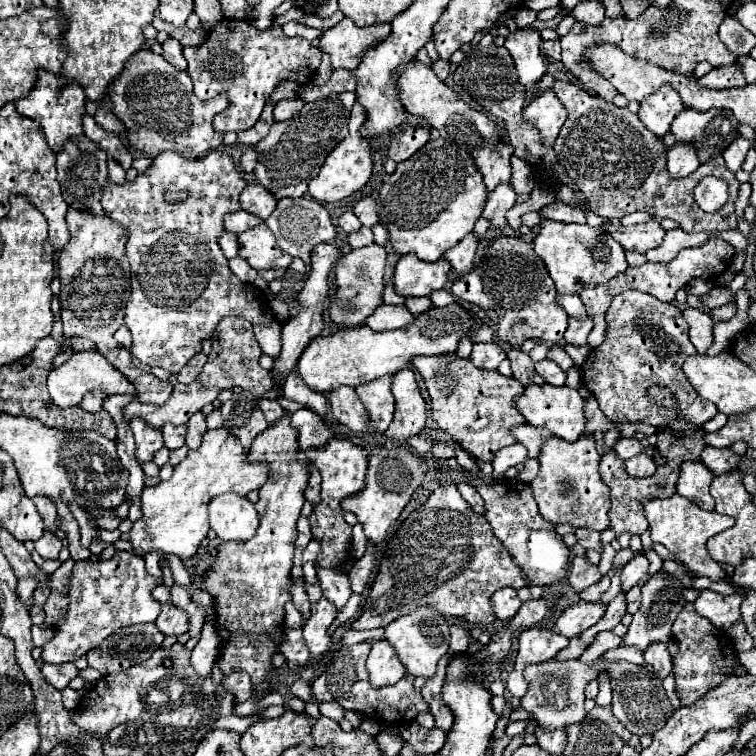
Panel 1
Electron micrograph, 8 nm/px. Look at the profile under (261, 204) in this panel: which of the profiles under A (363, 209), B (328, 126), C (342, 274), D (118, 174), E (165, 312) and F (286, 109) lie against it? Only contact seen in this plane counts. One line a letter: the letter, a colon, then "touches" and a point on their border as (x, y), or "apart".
A: apart
B: touches (268, 190)
C: apart
D: apart
E: touches (239, 197)
F: apart

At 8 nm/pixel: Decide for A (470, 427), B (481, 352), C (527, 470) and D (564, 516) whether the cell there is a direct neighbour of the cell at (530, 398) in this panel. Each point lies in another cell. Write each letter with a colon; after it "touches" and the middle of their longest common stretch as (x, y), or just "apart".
A: touches (517, 406)
B: apart
C: apart
D: touches (569, 440)

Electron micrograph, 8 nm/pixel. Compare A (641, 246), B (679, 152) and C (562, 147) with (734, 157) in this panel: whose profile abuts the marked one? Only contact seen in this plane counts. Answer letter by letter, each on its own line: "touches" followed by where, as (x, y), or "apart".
A: apart
B: apart
C: touches (726, 166)

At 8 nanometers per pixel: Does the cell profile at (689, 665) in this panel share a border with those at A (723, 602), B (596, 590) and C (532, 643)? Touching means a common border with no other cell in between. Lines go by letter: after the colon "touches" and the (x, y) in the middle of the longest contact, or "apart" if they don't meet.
A: touches (706, 618)
B: apart
C: apart

